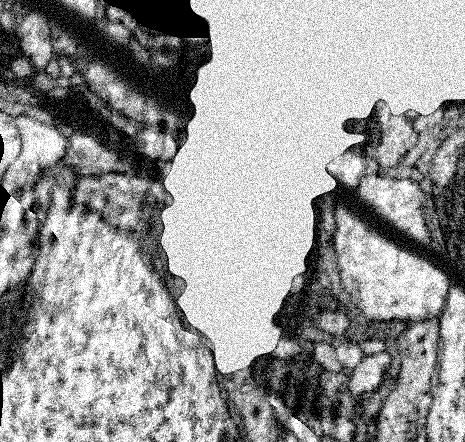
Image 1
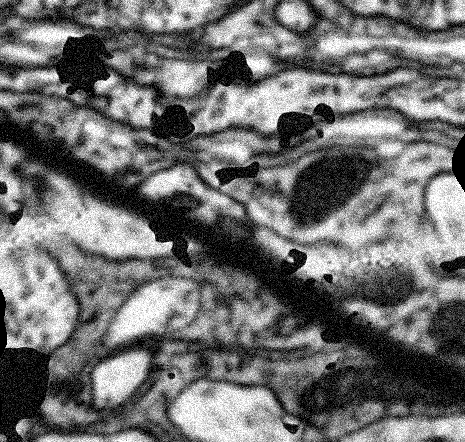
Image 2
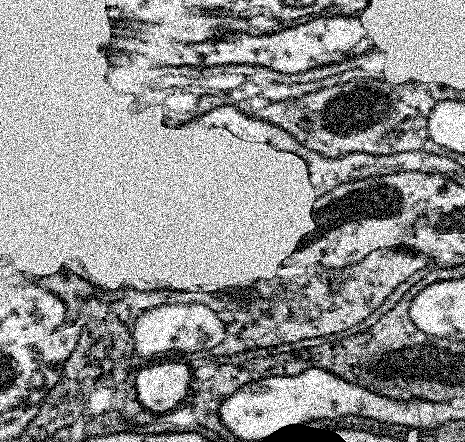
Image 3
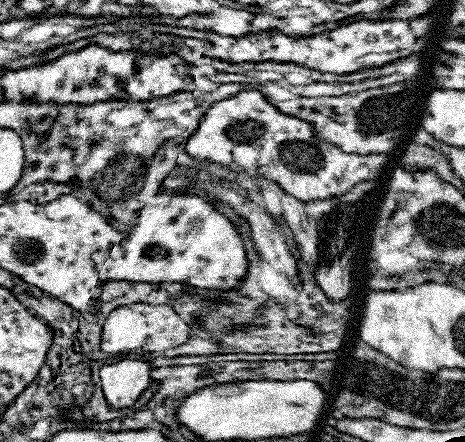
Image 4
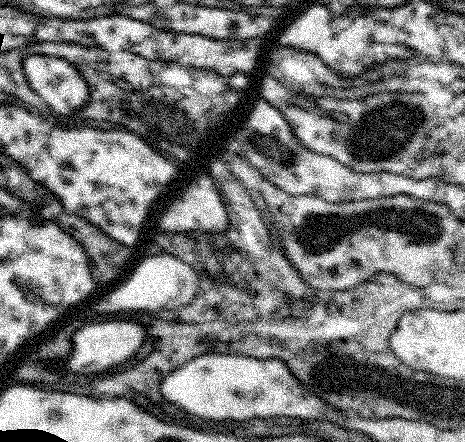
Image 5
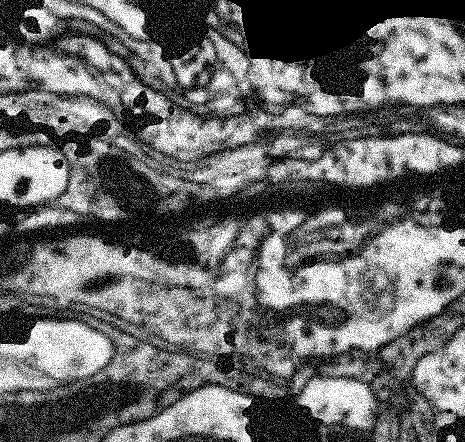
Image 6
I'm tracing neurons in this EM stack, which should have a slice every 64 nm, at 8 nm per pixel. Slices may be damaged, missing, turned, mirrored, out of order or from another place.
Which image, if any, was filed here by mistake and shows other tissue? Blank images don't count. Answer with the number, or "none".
1

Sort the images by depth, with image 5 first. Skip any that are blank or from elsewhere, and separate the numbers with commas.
5, 2, 4, 3, 6

